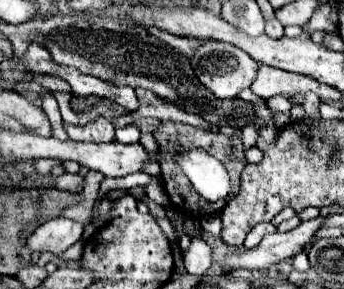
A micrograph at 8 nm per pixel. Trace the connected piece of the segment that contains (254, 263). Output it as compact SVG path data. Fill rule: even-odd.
M315 217L309 221L301 221L293 231L287 233L273 233L265 235L261 245L257 249L247 249L243 253L229 253L225 257L225 271L235 269L267 269L273 263L279 263L283 259L293 259L303 249L307 251L311 247L311 241L317 235L317 227L325 223L327 217Z

